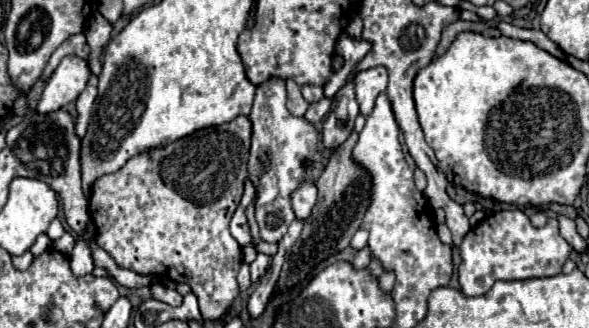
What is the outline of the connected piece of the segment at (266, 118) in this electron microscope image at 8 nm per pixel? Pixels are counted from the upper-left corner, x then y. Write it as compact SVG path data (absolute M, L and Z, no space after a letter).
M280 78L268 80L256 88L250 120L254 132L248 160L248 176L258 188L256 220L260 226L260 238L264 242L276 244L286 234L288 224L296 218L290 204L290 194L304 178L316 180L324 170L324 156L322 152L318 152L320 136L314 124L304 118L296 118L286 110L286 86Z

